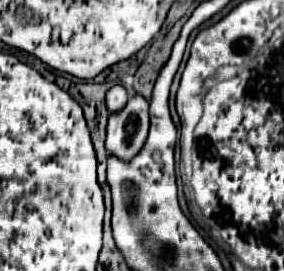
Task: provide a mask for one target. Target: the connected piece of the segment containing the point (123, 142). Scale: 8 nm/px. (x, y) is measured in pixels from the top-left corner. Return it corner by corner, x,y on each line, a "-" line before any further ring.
137,92
129,98
125,108
109,114
107,124
107,152
129,160
141,150
149,130
149,102

